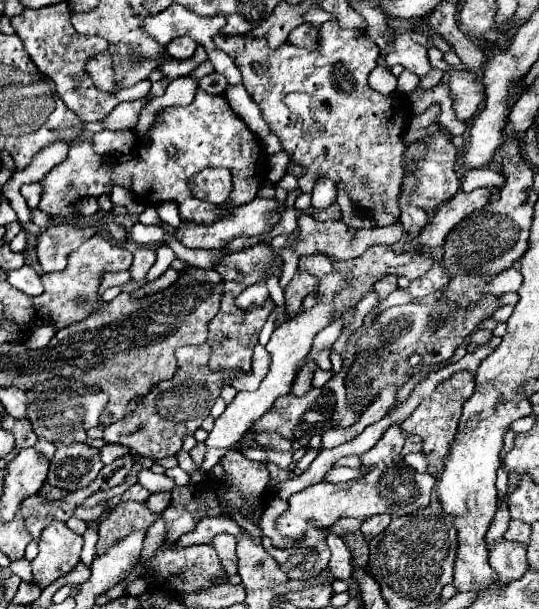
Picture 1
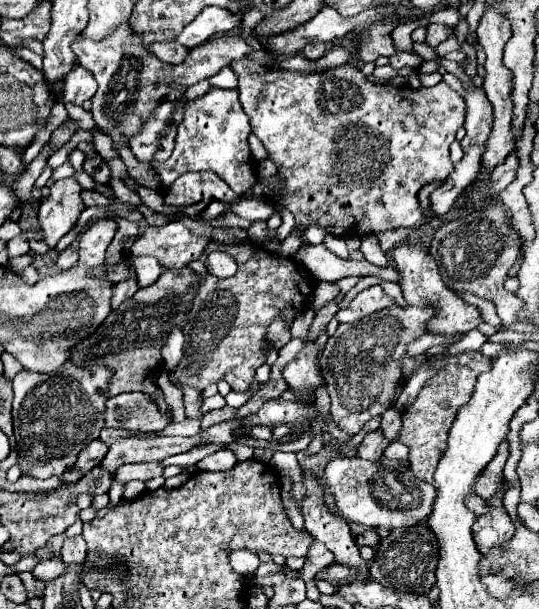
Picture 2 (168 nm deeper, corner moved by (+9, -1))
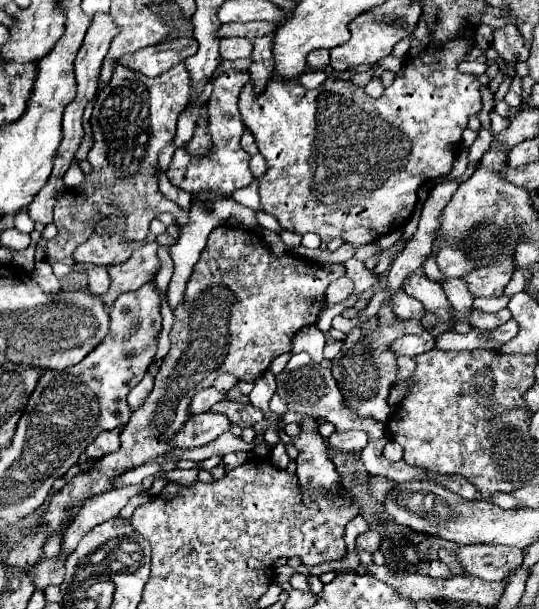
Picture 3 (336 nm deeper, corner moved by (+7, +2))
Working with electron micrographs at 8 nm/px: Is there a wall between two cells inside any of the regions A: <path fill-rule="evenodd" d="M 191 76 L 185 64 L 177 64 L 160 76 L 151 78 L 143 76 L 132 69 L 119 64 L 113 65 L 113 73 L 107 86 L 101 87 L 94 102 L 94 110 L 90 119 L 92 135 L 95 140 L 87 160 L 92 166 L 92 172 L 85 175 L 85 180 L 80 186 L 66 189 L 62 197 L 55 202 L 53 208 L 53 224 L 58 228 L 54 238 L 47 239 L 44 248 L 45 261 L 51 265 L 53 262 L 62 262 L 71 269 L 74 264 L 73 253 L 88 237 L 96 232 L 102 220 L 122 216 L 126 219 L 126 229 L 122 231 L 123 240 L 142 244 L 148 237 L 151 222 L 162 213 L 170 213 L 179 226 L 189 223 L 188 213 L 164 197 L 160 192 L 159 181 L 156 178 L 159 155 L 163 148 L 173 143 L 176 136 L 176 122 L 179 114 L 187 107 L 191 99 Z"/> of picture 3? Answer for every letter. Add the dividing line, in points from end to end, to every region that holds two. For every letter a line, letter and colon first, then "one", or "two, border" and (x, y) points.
A: one

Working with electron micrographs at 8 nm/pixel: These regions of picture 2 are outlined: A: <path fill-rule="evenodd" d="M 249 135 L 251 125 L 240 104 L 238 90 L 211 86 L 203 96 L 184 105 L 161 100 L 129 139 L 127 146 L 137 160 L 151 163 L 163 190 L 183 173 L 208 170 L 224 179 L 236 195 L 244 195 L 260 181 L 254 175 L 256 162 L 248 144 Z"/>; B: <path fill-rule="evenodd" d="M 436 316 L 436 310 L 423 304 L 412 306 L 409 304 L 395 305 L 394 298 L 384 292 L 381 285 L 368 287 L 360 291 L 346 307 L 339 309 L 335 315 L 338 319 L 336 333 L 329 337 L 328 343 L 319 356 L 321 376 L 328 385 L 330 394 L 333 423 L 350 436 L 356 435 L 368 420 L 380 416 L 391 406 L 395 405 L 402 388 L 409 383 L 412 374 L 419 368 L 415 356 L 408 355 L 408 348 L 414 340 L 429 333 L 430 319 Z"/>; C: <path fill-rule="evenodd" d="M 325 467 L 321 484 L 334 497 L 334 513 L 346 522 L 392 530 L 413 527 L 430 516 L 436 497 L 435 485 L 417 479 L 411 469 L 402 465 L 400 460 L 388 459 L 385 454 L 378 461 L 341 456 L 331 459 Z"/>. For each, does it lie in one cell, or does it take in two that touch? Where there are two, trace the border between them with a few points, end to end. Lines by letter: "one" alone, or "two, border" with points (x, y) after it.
A: two, border (184, 105), (182, 118), (176, 128), (172, 152), (164, 160), (150, 162)
B: two, border (394, 304), (371, 312), (353, 322), (343, 322), (339, 325)
C: one

